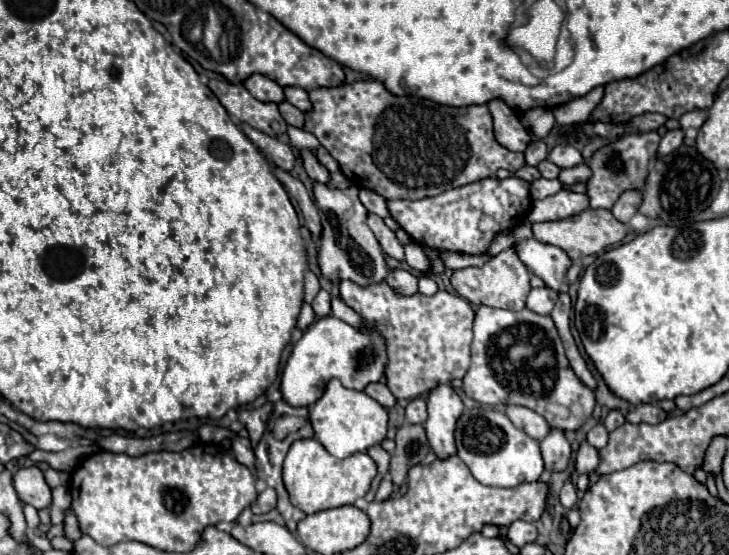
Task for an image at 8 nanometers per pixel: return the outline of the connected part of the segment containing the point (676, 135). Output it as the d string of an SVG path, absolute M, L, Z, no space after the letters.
M674 129L674 131L668 131L662 141L660 141L660 147L658 147L658 153L660 155L670 155L674 149L678 149L684 141L684 131L682 129Z

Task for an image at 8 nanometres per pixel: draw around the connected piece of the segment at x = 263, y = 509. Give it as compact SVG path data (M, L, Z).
M268 487L258 495L258 499L252 505L252 511L254 513L268 513L274 507L276 507L276 491L272 487Z

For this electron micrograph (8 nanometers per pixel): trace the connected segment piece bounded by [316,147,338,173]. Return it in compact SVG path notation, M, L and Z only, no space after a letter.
M318 147L318 149L316 149L316 157L318 157L318 161L320 161L330 173L338 171L338 163L332 159L332 155L330 155L324 147Z

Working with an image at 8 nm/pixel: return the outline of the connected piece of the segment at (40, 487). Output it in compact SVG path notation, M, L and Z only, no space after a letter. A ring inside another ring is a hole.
M22 467L14 475L14 487L22 503L32 505L34 509L46 509L52 501L52 489L48 487L44 473L36 467Z

